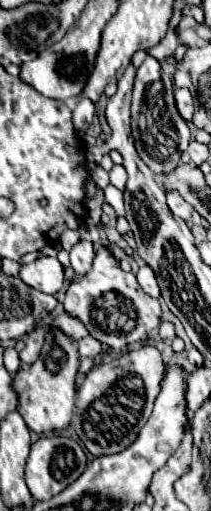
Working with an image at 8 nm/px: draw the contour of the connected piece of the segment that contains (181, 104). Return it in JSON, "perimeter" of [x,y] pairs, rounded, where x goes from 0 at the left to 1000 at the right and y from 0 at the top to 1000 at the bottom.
{"perimeter":[[[829,172],[829,200],[839,200],[848,223],[877,235],[905,235],[915,231],[915,211],[924,211],[924,200],[915,200],[905,180],[886,172]]]}

